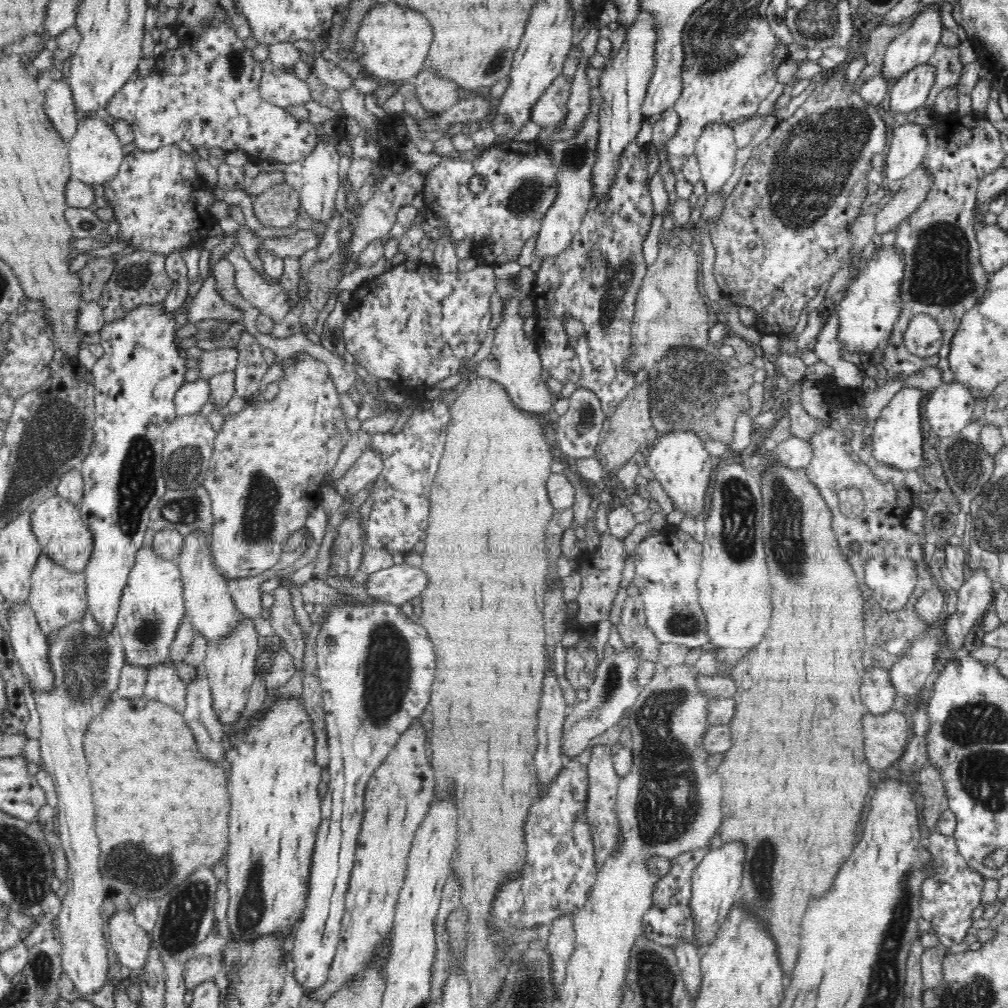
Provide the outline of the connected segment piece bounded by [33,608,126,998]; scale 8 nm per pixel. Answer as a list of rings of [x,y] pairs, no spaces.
[[[86,608],[82,620],[72,622],[56,632],[54,638],[47,637],[48,662],[54,671],[54,688],[50,693],[34,693],[37,711],[41,720],[41,735],[39,737],[42,766],[53,778],[57,793],[56,832],[62,843],[68,861],[66,884],[68,893],[61,901],[58,916],[59,940],[61,941],[61,962],[63,972],[72,980],[80,998],[86,994],[100,992],[100,988],[107,984],[109,970],[109,951],[104,938],[104,918],[100,907],[109,890],[106,881],[100,873],[99,838],[94,832],[94,804],[92,804],[92,786],[88,776],[88,762],[84,758],[84,736],[88,723],[95,716],[101,715],[107,704],[117,697],[118,680],[122,667],[126,664],[124,643],[117,628],[105,632],[93,619],[91,612]]]

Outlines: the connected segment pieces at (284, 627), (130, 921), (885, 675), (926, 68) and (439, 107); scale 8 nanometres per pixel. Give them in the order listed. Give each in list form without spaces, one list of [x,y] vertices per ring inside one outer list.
[[[277,588],[272,591],[274,602],[269,609],[268,622],[273,630],[281,636],[285,650],[294,655],[297,668],[300,669],[304,656],[305,635],[294,617],[291,596],[287,588]]]
[[[132,909],[117,910],[109,919],[108,940],[122,966],[136,970],[146,965],[151,947],[150,934],[138,926]]]
[[[871,667],[864,673],[862,680],[862,702],[872,714],[881,715],[888,712],[896,698],[896,689],[890,681],[889,670],[882,667]]]
[[[920,63],[902,76],[890,93],[890,109],[895,113],[912,112],[924,106],[934,87],[936,70],[930,63]]]
[[[426,67],[415,77],[413,86],[420,105],[430,112],[431,116],[438,116],[459,99],[459,87],[454,82],[439,78]]]

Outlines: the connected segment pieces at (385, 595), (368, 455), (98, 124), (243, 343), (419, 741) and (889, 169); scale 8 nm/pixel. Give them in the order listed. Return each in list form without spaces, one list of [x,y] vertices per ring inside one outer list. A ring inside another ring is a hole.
[[[406,563],[372,572],[368,576],[366,592],[390,606],[400,606],[419,596],[428,584],[428,577],[422,568]]]
[[[370,449],[355,461],[341,479],[333,482],[336,491],[346,500],[368,487],[370,482],[374,483],[383,468],[381,455]]]
[[[96,116],[85,117],[79,120],[76,134],[68,142],[68,158],[71,166],[71,176],[81,180],[91,187],[106,184],[116,176],[125,154],[119,138],[113,128]]]
[[[248,332],[240,336],[236,349],[238,358],[234,370],[234,392],[248,401],[254,394],[260,393],[260,380],[269,366],[263,356],[263,347]]]
[[[414,720],[412,726],[399,736],[397,743],[390,749],[384,762],[373,772],[367,782],[364,795],[364,812],[358,844],[356,845],[355,861],[352,867],[348,891],[345,894],[345,911],[341,923],[340,939],[337,952],[333,959],[328,980],[309,993],[307,998],[314,998],[323,1003],[328,1000],[343,984],[349,983],[358,973],[364,972],[370,964],[372,956],[390,941],[393,932],[393,921],[399,893],[407,875],[407,860],[414,840],[416,829],[426,816],[427,810],[434,800],[434,772],[428,766],[426,754],[426,734],[420,720]]]
[[[905,122],[894,127],[890,149],[884,158],[885,182],[900,180],[913,173],[921,165],[927,146],[924,126]]]

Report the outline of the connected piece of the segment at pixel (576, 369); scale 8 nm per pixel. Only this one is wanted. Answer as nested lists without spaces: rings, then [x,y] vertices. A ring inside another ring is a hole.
[[[636,139],[631,140],[621,152],[619,167],[615,172],[613,187],[599,200],[592,204],[584,216],[580,230],[569,242],[569,247],[556,256],[544,257],[540,269],[535,273],[533,287],[528,295],[535,306],[537,323],[534,339],[536,350],[541,358],[542,366],[556,378],[566,384],[572,382],[578,387],[588,389],[599,398],[602,411],[610,419],[626,395],[637,385],[635,374],[626,371],[626,360],[632,352],[631,328],[634,318],[636,297],[647,265],[642,253],[642,242],[651,229],[654,207],[648,186],[648,156],[644,147],[638,146]],[[564,316],[572,316],[580,320],[584,326],[584,334],[578,342],[566,333]]]

